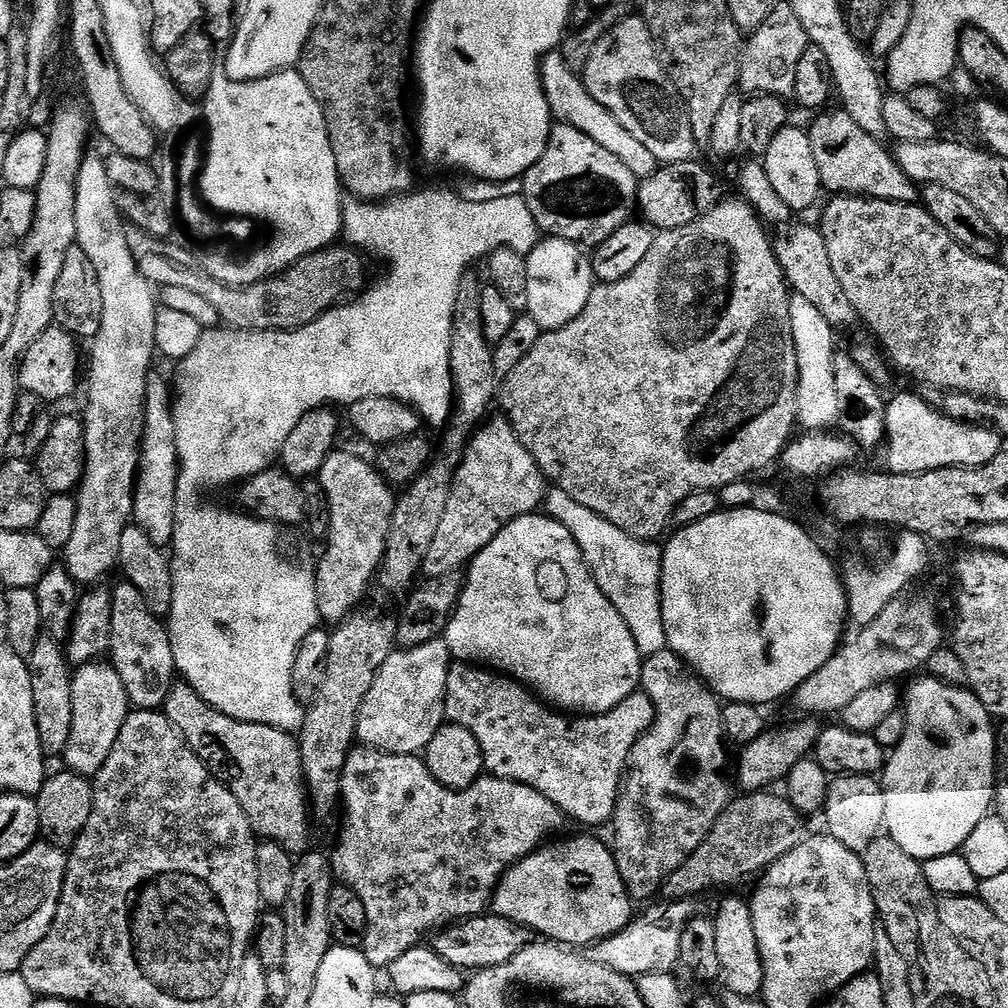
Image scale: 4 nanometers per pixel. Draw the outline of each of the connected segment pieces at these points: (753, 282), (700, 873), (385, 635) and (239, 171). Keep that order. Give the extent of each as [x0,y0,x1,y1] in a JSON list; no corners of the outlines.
[[498,198,798,541],[663,790,806,900],[298,610,397,817],[204,71,344,278]]

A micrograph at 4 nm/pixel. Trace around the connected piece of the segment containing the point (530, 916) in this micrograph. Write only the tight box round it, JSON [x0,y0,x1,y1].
[491,836,634,946]

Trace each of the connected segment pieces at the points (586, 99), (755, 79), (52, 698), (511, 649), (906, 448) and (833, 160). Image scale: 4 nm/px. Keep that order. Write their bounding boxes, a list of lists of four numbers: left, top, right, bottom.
[[540,51,658,178],[739,3,809,97],[27,635,74,757],[442,514,642,716],[887,392,1002,474],[807,110,918,204]]

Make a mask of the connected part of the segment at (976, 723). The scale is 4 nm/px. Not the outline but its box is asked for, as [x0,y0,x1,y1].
[882,674,998,896]

